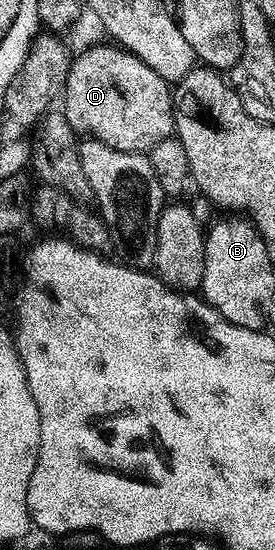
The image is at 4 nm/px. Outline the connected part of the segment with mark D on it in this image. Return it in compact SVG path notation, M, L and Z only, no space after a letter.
M105 43L86 48L71 59L60 111L75 132L104 142L112 150L149 153L151 148L174 136L171 85L150 64L140 62L136 54Z

